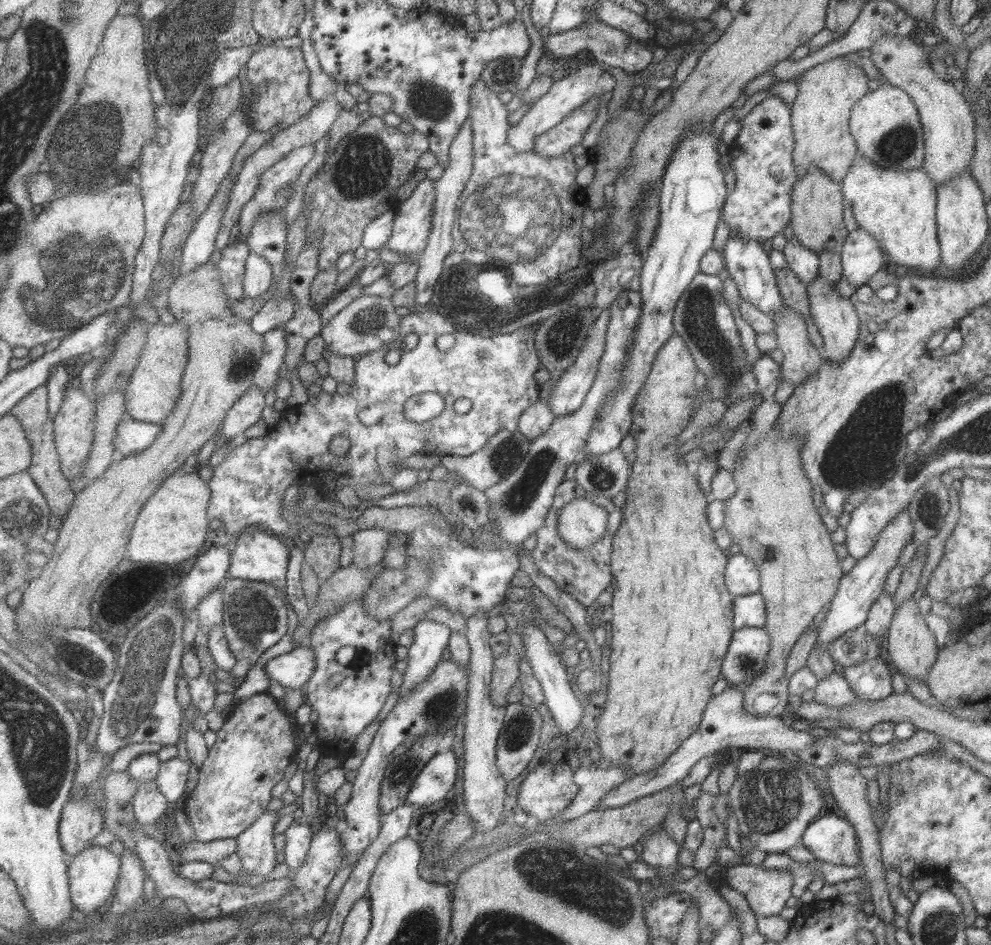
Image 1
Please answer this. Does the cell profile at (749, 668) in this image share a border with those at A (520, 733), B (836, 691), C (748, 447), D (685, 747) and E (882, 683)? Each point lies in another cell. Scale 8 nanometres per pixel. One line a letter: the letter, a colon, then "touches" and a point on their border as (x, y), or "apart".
A: apart
B: apart
C: touches (764, 657)
D: touches (734, 687)
E: apart

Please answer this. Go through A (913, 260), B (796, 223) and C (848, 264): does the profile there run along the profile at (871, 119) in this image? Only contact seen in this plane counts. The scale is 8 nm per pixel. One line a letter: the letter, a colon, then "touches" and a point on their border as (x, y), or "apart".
A: touches (887, 167)
B: apart
C: apart

